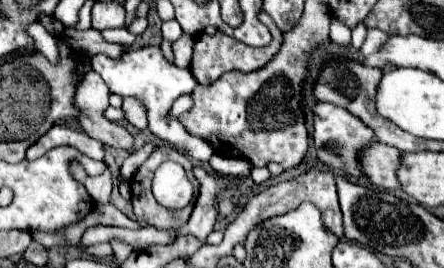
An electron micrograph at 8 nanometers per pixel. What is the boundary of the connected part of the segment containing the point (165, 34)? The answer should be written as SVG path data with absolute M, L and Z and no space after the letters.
M173 19L163 22L161 26L161 34L163 39L174 43L182 36L183 31L179 23L175 19Z

